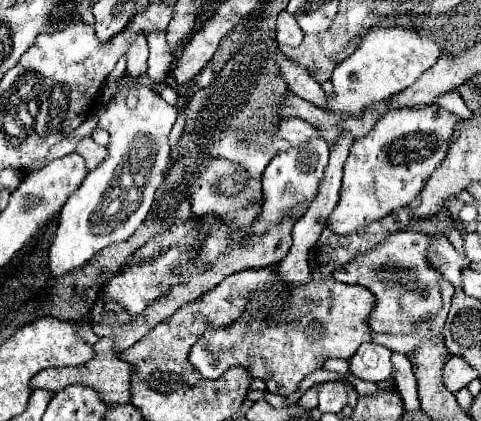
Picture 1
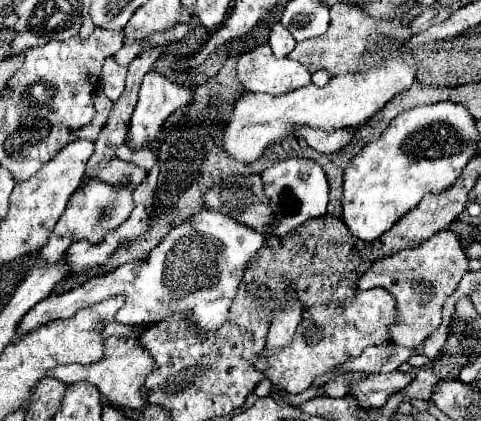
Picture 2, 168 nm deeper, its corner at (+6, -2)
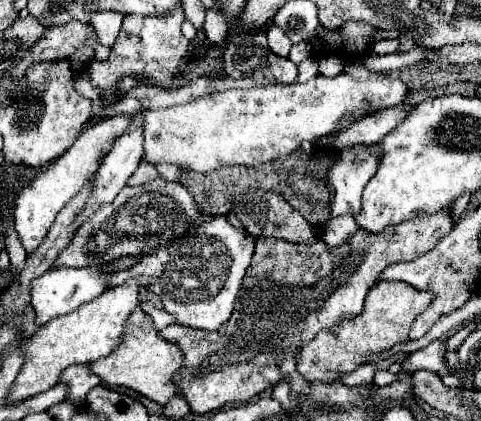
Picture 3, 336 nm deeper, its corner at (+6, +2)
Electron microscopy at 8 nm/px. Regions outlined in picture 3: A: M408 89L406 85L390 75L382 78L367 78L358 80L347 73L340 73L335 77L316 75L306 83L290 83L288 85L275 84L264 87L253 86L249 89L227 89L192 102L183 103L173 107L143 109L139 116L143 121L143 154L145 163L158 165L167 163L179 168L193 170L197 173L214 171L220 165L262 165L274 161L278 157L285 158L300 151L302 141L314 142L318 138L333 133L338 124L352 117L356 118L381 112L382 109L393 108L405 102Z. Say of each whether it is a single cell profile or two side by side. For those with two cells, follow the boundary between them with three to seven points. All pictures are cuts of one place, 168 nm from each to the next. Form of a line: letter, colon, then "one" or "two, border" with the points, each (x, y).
A: one

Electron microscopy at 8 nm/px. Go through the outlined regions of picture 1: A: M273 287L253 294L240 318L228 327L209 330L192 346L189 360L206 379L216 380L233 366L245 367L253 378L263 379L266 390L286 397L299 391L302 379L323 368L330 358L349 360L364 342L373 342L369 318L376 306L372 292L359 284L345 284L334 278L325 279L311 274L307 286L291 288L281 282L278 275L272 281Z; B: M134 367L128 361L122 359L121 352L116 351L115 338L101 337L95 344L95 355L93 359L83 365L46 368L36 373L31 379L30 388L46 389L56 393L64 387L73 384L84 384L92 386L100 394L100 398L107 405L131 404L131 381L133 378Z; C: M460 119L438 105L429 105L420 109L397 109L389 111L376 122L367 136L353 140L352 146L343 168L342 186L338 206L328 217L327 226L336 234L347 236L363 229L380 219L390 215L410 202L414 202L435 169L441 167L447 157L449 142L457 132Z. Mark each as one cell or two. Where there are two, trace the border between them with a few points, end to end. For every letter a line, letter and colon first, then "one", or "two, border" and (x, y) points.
A: one
B: one
C: one

